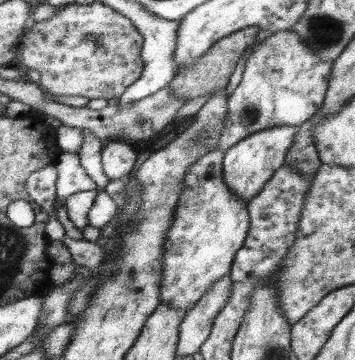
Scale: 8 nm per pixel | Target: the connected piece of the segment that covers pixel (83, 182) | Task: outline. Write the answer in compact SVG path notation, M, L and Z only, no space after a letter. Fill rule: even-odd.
M63 152L56 165L59 170L59 197L66 202L73 194L100 187L84 168L78 153Z

